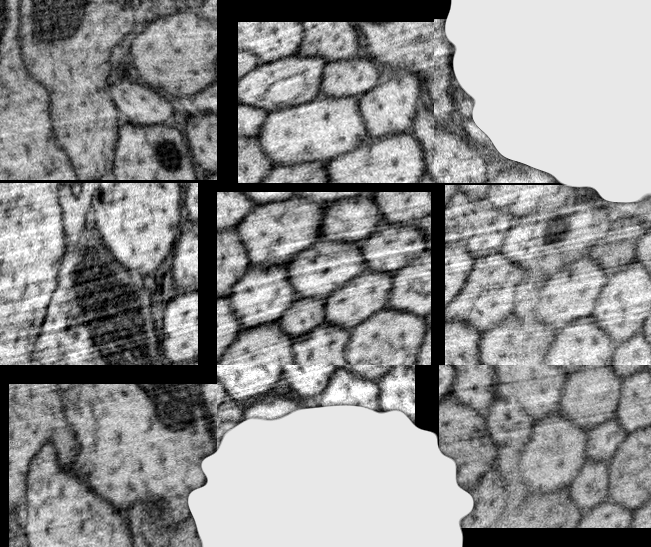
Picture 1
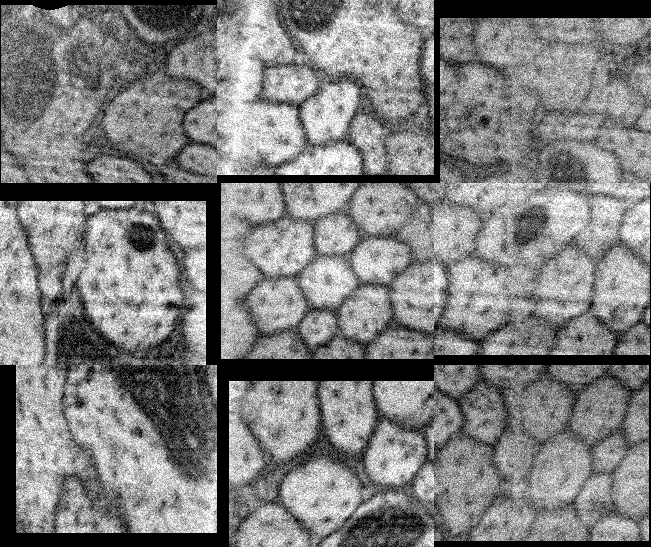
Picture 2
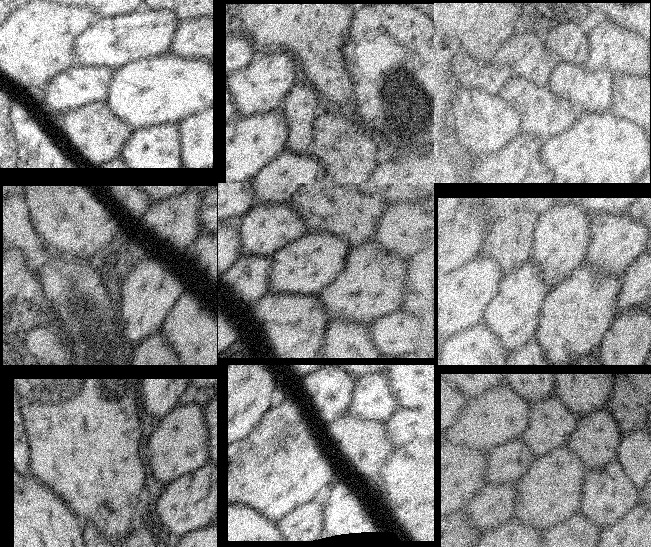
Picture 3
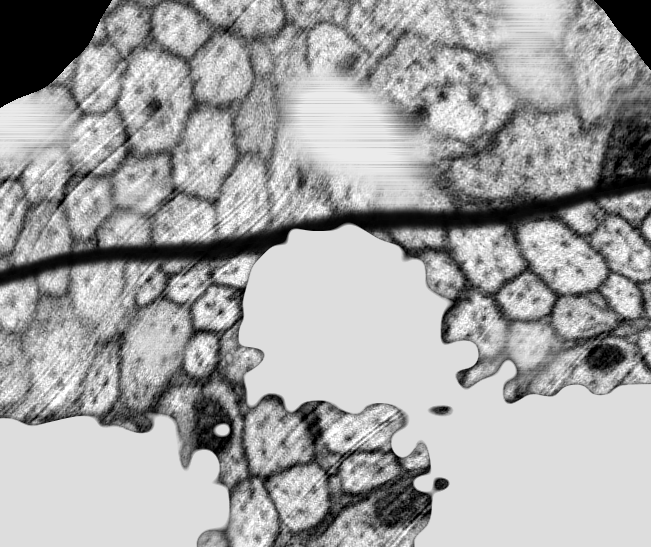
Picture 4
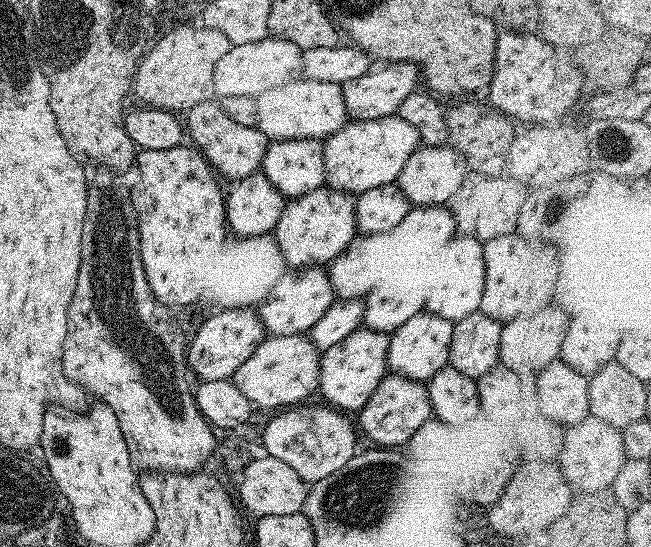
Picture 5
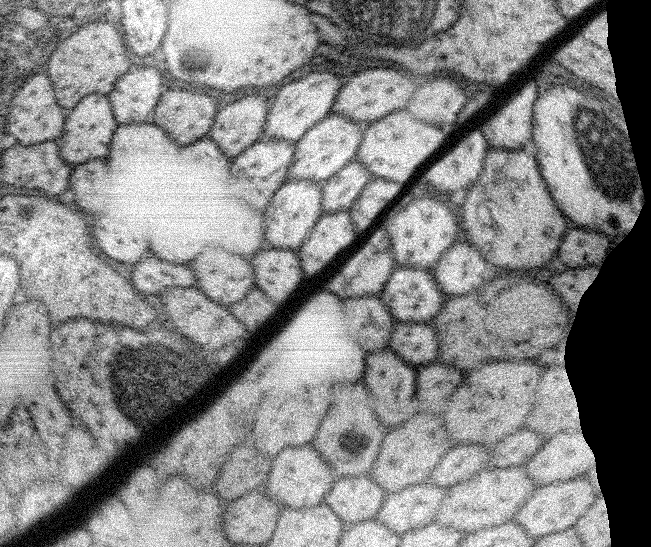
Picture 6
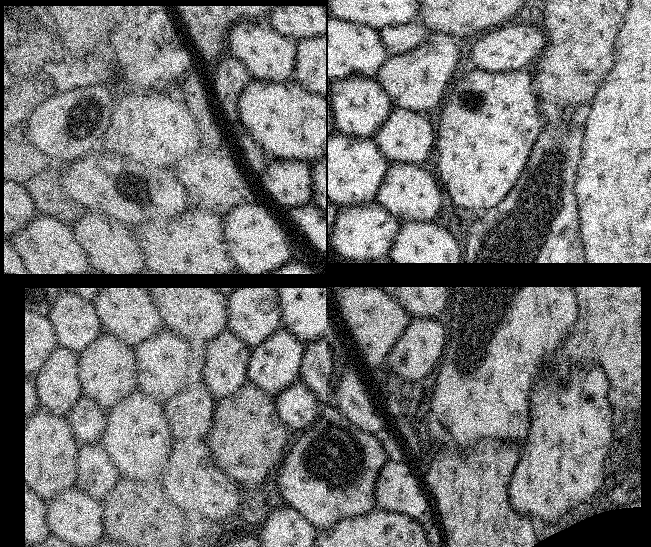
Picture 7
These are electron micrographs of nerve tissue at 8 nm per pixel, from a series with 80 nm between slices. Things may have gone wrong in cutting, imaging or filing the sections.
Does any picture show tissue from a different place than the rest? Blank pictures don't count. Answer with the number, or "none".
none

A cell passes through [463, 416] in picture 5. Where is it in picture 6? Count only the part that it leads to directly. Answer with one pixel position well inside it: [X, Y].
[409, 294]

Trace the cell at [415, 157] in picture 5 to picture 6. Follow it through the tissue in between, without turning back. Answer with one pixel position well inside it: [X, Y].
[223, 274]

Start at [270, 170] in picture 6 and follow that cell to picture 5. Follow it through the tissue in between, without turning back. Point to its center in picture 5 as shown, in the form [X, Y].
[317, 229]

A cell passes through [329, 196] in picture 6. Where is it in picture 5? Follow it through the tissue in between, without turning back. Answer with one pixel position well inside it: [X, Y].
[343, 318]

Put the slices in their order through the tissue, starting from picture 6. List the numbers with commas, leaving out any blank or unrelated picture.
6, 3, 4, 1, 2, 7, 5

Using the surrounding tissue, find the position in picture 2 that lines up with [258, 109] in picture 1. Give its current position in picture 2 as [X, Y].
[207, 152]

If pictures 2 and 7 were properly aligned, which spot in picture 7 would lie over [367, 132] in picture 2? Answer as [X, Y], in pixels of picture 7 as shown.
[233, 85]

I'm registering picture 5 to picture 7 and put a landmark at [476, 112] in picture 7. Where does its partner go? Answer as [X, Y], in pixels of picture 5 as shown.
[183, 190]

